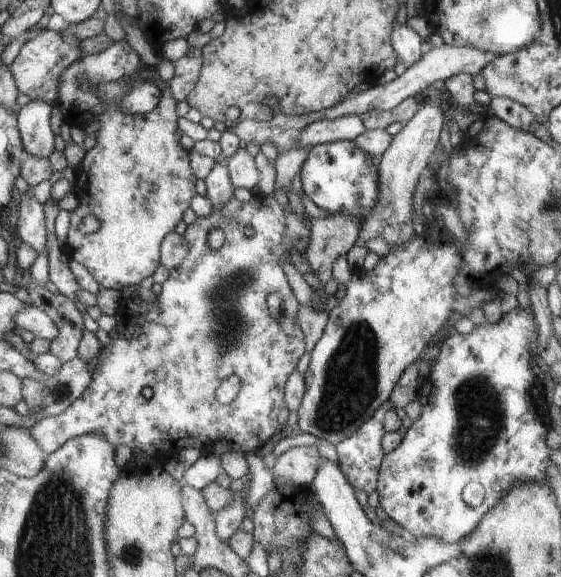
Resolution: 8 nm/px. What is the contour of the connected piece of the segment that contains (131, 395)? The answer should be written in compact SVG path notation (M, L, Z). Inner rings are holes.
M273 194L269 195L254 195L250 197L249 201L239 201L236 199L236 197L232 197L228 202L225 202L223 205L220 205L219 207L213 206L211 214L206 217L198 217L194 220L194 222L188 224L185 229L182 229L182 235L184 237L184 240L188 243L188 252L186 253L186 256L184 257L184 260L172 270L169 270L168 278L161 284L162 291L160 294L157 295L158 304L148 304L148 302L144 302L140 299L138 296L137 298L134 298L132 302L126 302L126 304L122 304L124 308L118 312L118 314L114 315L114 318L116 318L117 323L114 327L114 330L111 330L109 332L109 336L111 338L111 341L106 346L103 346L101 348L101 351L97 354L96 360L93 363L93 381L89 384L89 387L84 391L84 394L78 399L75 400L64 412L61 412L59 415L52 415L51 417L44 417L40 422L37 422L33 427L30 428L32 431L32 434L35 436L35 439L39 441L40 448L43 449L45 453L52 454L54 451L57 451L60 447L63 446L64 443L67 442L67 440L75 439L76 437L82 436L82 435L104 435L108 441L110 441L114 446L128 446L128 448L131 448L132 451L142 451L145 454L154 456L157 460L163 460L164 462L168 459L171 459L178 455L180 450L183 450L185 448L190 447L198 447L201 450L202 453L210 453L214 456L221 457L224 453L233 453L233 452L241 452L247 455L248 453L257 453L258 450L264 446L264 444L272 438L272 435L275 433L278 433L282 430L282 426L286 424L286 418L288 418L288 408L286 408L286 404L284 404L284 384L286 384L286 380L288 380L288 376L294 372L296 369L296 362L300 360L300 356L306 352L304 350L304 336L302 336L302 330L300 330L300 326L298 326L298 322L296 322L296 312L298 312L298 301L294 296L292 296L292 290L290 290L290 283L289 280L286 280L286 276L284 276L284 270L282 270L282 264L284 264L286 261L289 260L289 256L291 255L291 250L296 248L300 255L304 256L306 254L307 246L309 245L309 236L311 233L311 220L312 218L310 216L304 217L303 215L296 214L296 212L292 211L290 205L288 206L288 210L284 210L284 208L274 199ZM216 228L220 228L220 230L223 230L225 234L225 241L222 244L222 246L218 249L213 249L208 245L208 234L210 234L210 230L216 230ZM276 292L278 298L280 298L280 302L276 304L276 308L274 306L270 307L268 306L268 296L270 294L274 294ZM232 374L236 374L238 378L241 380L241 386L237 393L237 396L234 400L232 400L229 404L222 404L216 399L216 395L214 395L214 392L216 392L216 389L220 386L220 383L225 378L228 378L229 376L232 376ZM145 386L150 386L153 390L153 396L150 399L146 399L142 395L142 389Z

